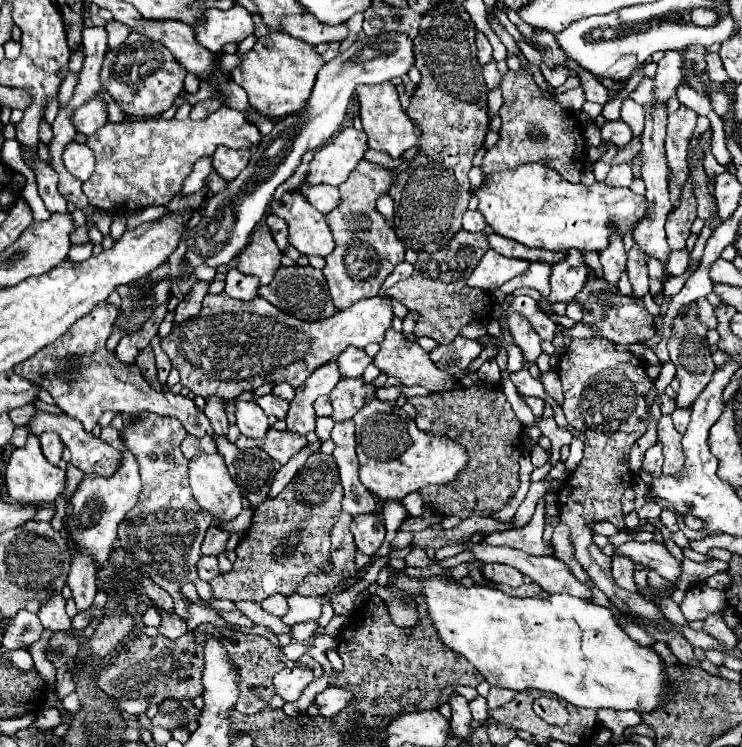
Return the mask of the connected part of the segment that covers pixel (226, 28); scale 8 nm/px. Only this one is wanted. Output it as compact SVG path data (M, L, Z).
M232 6L230 10L204 12L206 22L194 26L196 40L210 50L212 54L220 54L222 48L230 42L242 42L254 32L252 16L242 6Z

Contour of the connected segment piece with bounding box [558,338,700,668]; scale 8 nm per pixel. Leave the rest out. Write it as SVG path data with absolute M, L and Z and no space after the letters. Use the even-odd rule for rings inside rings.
M574 338L568 350L560 358L558 374L564 386L564 416L568 426L586 436L584 458L576 466L576 470L564 482L564 490L558 492L560 504L560 520L570 528L570 540L574 546L574 556L594 582L598 590L602 590L612 604L622 604L622 608L630 608L634 616L642 616L640 628L652 632L658 642L668 642L670 650L678 658L680 664L700 666L700 660L694 656L688 640L682 640L672 630L660 630L646 626L646 620L666 622L662 612L654 602L648 602L638 592L628 592L620 588L614 578L610 564L612 560L602 554L602 550L592 540L592 524L596 520L608 520L612 524L624 524L622 516L622 494L632 484L632 472L628 466L632 444L646 432L648 412L646 412L646 394L652 388L652 380L646 376L642 362L632 352L618 352L612 342L598 338Z

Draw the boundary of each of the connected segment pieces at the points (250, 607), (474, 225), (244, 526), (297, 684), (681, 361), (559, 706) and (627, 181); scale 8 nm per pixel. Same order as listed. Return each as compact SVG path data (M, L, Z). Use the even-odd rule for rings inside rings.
M236 602L234 606L236 606L238 612L246 614L254 624L264 624L264 626L272 628L276 634L290 634L290 632L288 632L288 626L282 624L280 618L268 614L268 612L260 606L260 602Z
M466 210L464 212L464 230L468 232L482 232L486 228L486 222L482 220L482 214L480 212L472 212L472 210Z
M248 508L248 510L242 510L234 520L230 520L230 522L222 522L222 520L216 520L214 524L218 526L218 528L224 528L224 532L246 532L248 528L250 528L250 522L252 522L252 508Z
M282 668L274 676L274 688L276 694L282 696L286 702L296 702L312 680L314 674L308 668Z
M690 304L690 312L686 318L676 318L672 324L672 336L668 342L668 352L670 352L670 360L676 366L676 378L680 380L680 390L676 396L676 404L678 408L690 408L694 404L694 400L698 398L698 394L706 388L706 384L710 382L710 376L714 374L714 362L712 362L712 354L708 350L708 342L706 342L706 326L698 324L698 316L696 316L696 304Z
M542 696L534 700L534 712L550 726L564 726L568 720L566 706L550 696Z
M620 164L620 166L612 166L612 170L608 172L608 178L604 184L608 186L622 186L622 188L630 188L634 180L632 168L628 164Z

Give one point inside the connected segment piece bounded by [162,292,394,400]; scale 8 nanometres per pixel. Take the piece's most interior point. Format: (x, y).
(264, 345)

